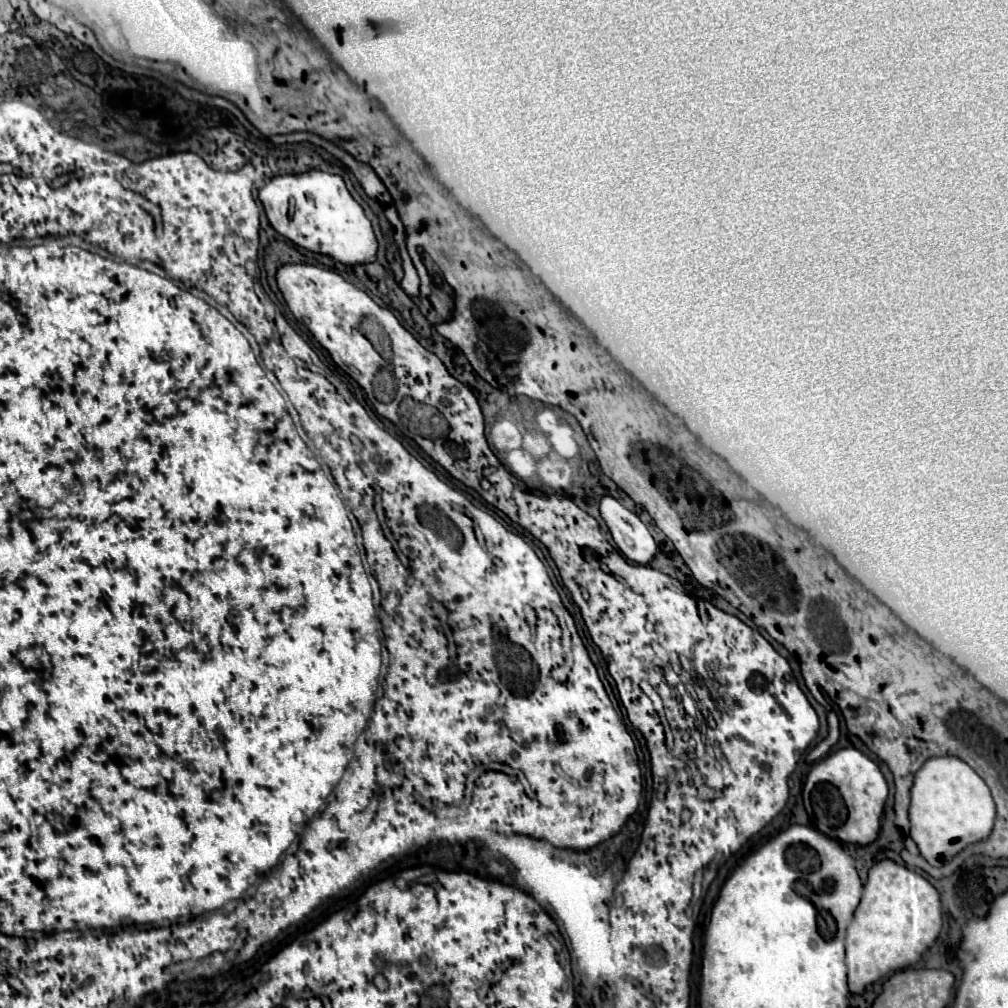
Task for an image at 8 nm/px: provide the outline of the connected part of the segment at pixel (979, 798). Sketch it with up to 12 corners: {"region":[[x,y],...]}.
{"region":[[928,758],[910,792],[910,836],[932,866],[988,838],[986,782]]}

